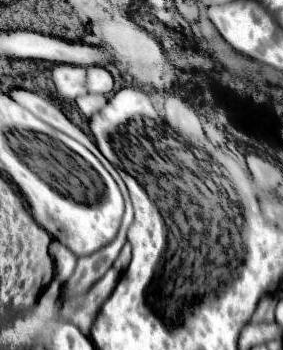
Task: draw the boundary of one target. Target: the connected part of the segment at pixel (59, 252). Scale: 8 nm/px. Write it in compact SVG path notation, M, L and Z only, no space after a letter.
M53 241L53 243L51 243L49 253L51 253L53 261L55 261L57 277L59 277L61 281L67 281L67 279L71 277L73 269L75 269L75 265L77 265L77 257L75 257L63 243L59 243L59 241Z

